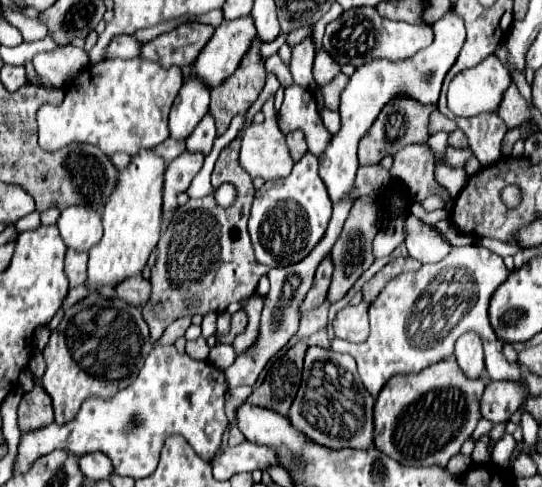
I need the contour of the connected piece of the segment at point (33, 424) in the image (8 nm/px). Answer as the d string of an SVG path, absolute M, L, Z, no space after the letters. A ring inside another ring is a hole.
M37 383L31 393L25 393L19 403L19 429L21 433L37 431L53 423L53 405L47 391Z

